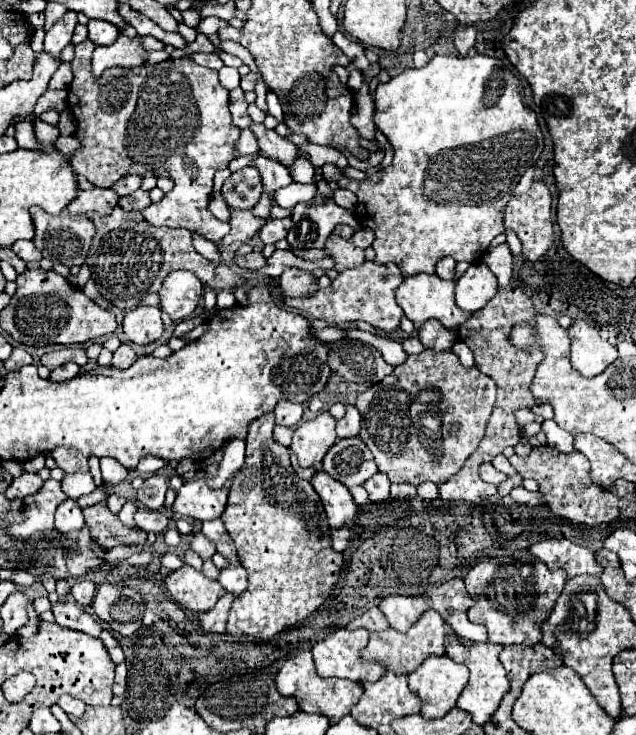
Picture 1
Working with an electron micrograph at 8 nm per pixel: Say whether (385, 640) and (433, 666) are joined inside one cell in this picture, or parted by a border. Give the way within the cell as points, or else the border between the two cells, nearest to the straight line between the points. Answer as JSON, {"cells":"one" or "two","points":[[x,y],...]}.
{"cells":"two","points":[[407,676],[410,673],[413,673],[416,669],[418,669],[419,664],[422,664],[428,657],[431,657],[432,655],[442,656],[445,654]]}

